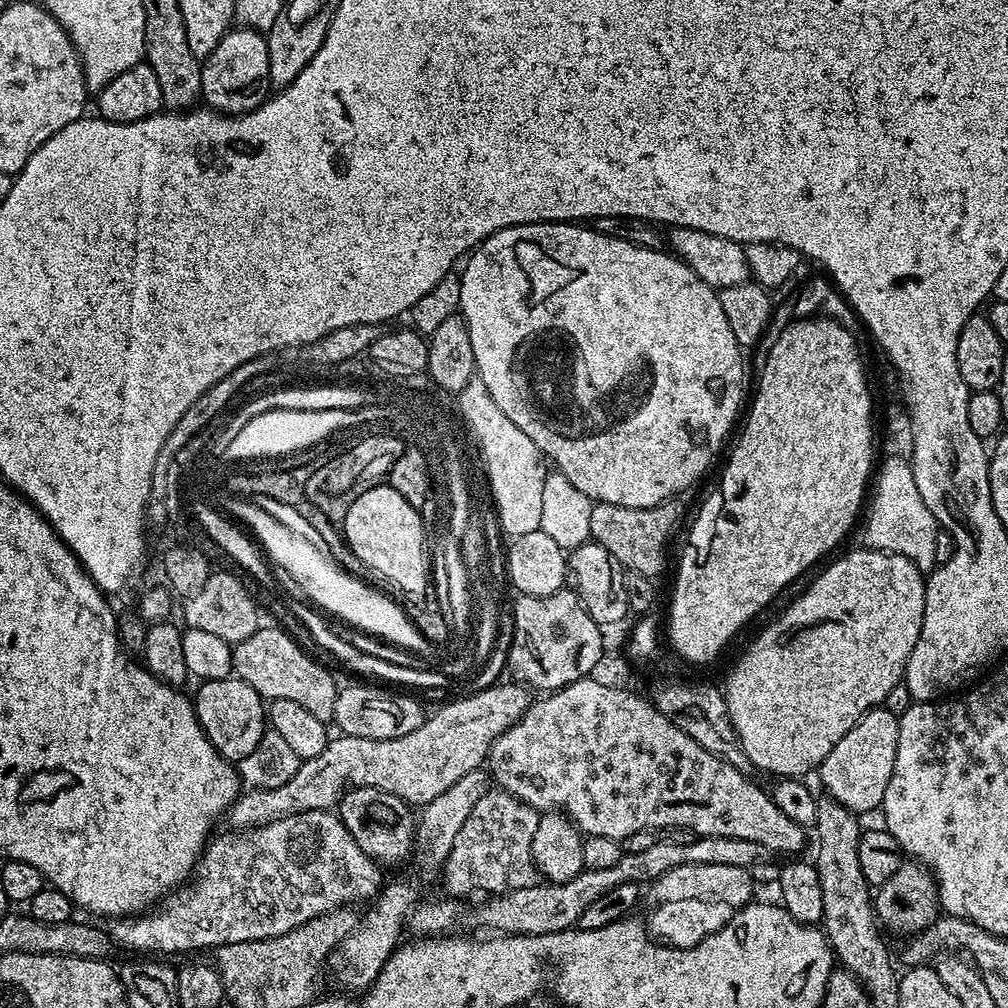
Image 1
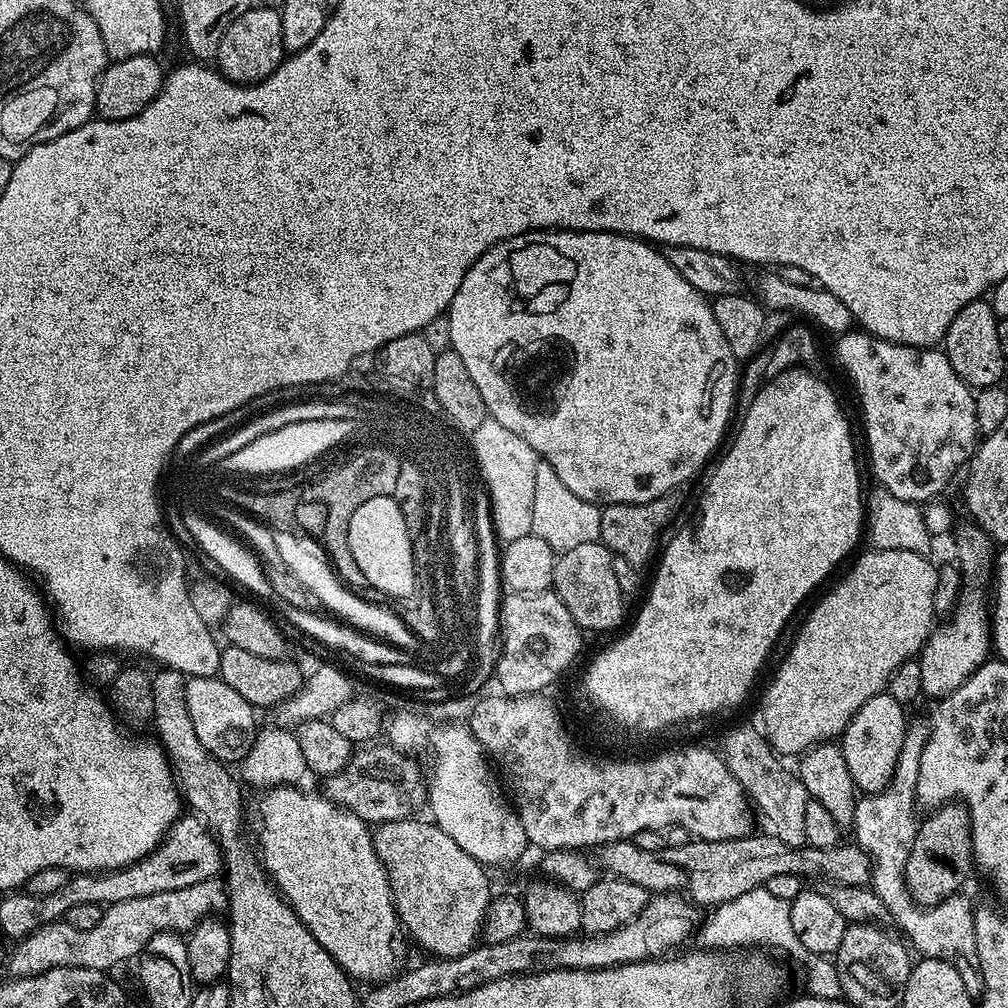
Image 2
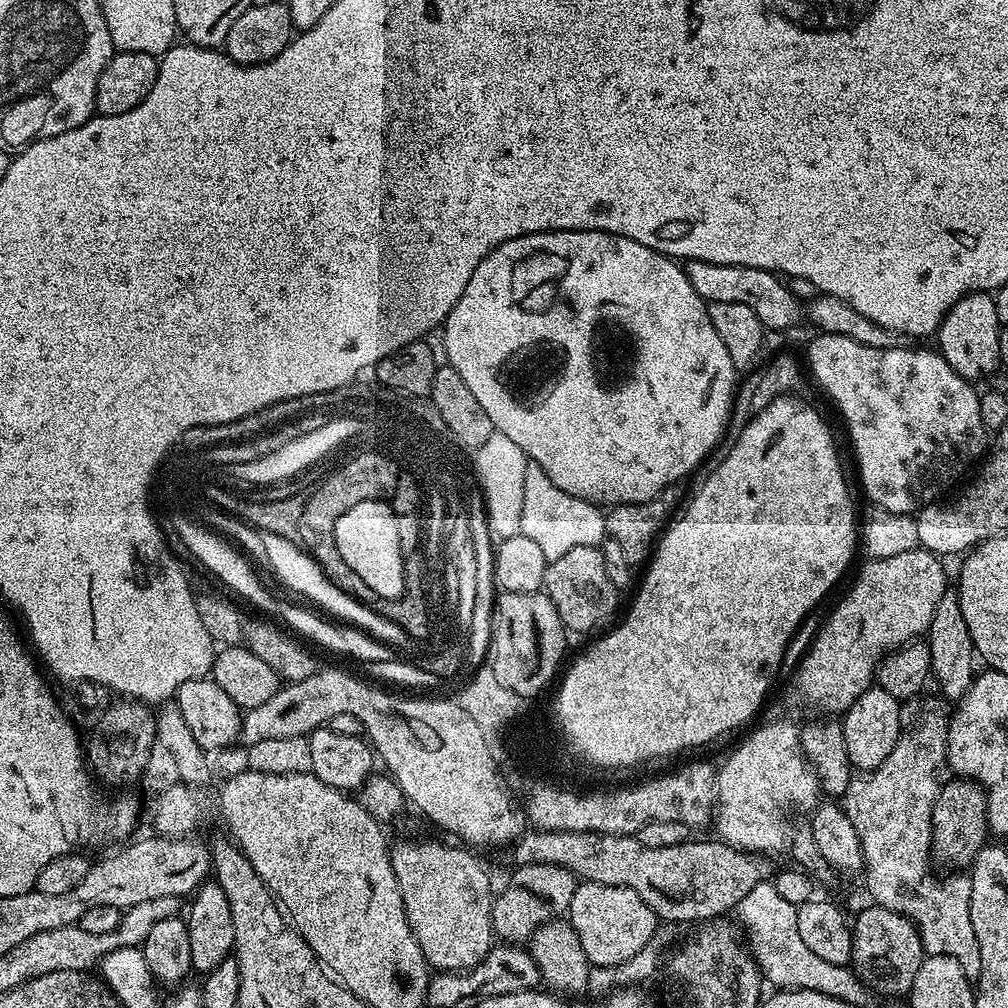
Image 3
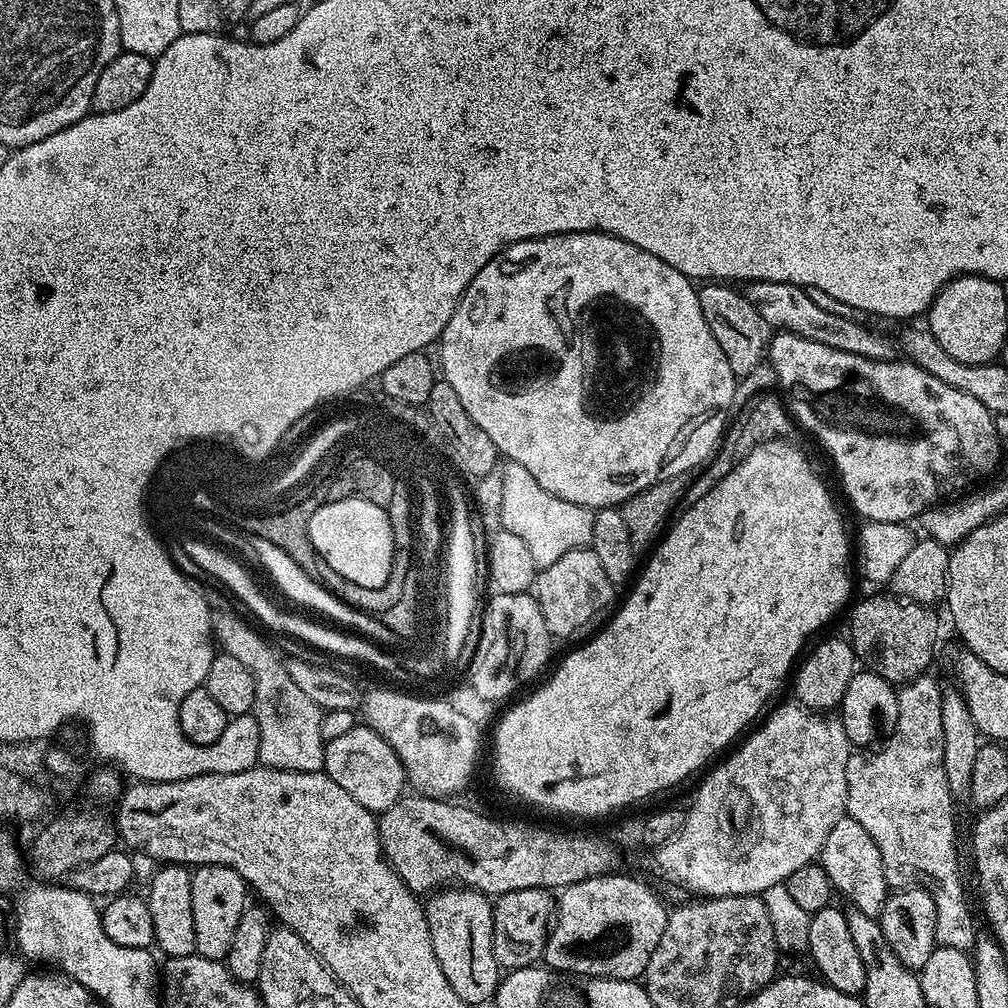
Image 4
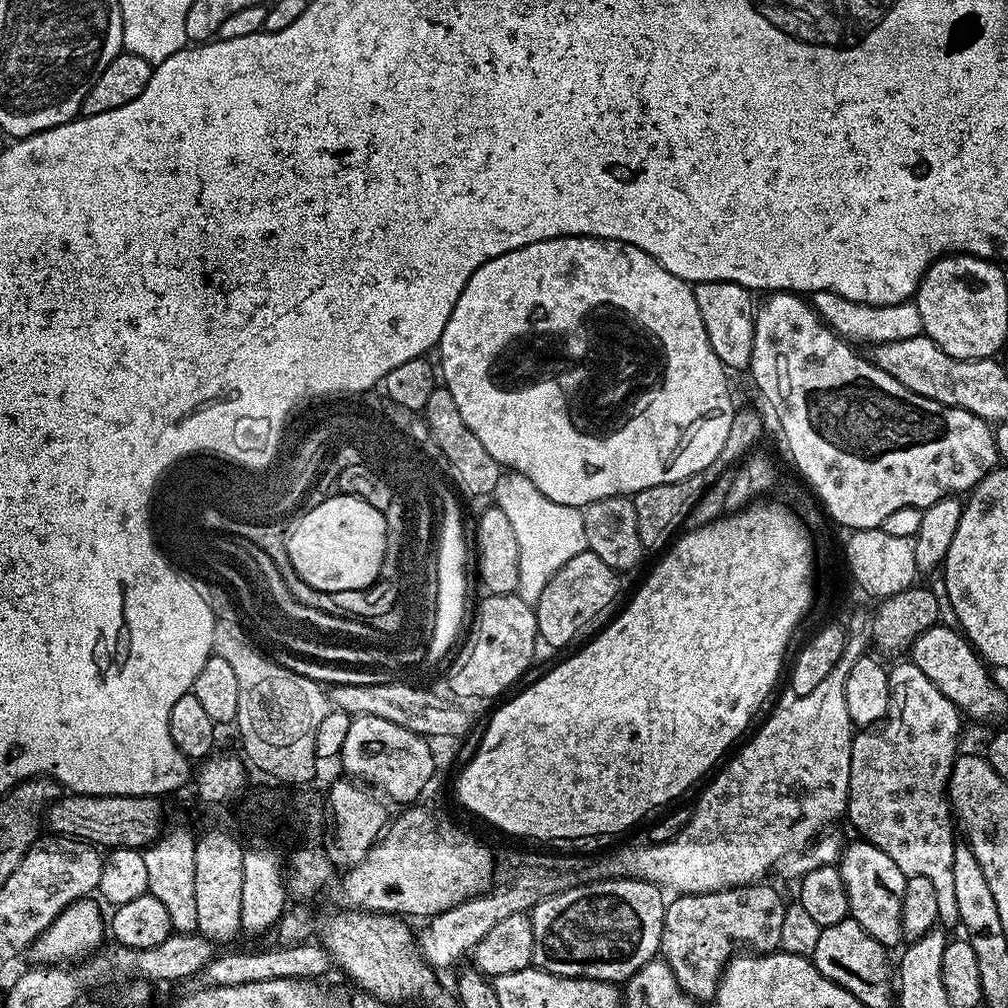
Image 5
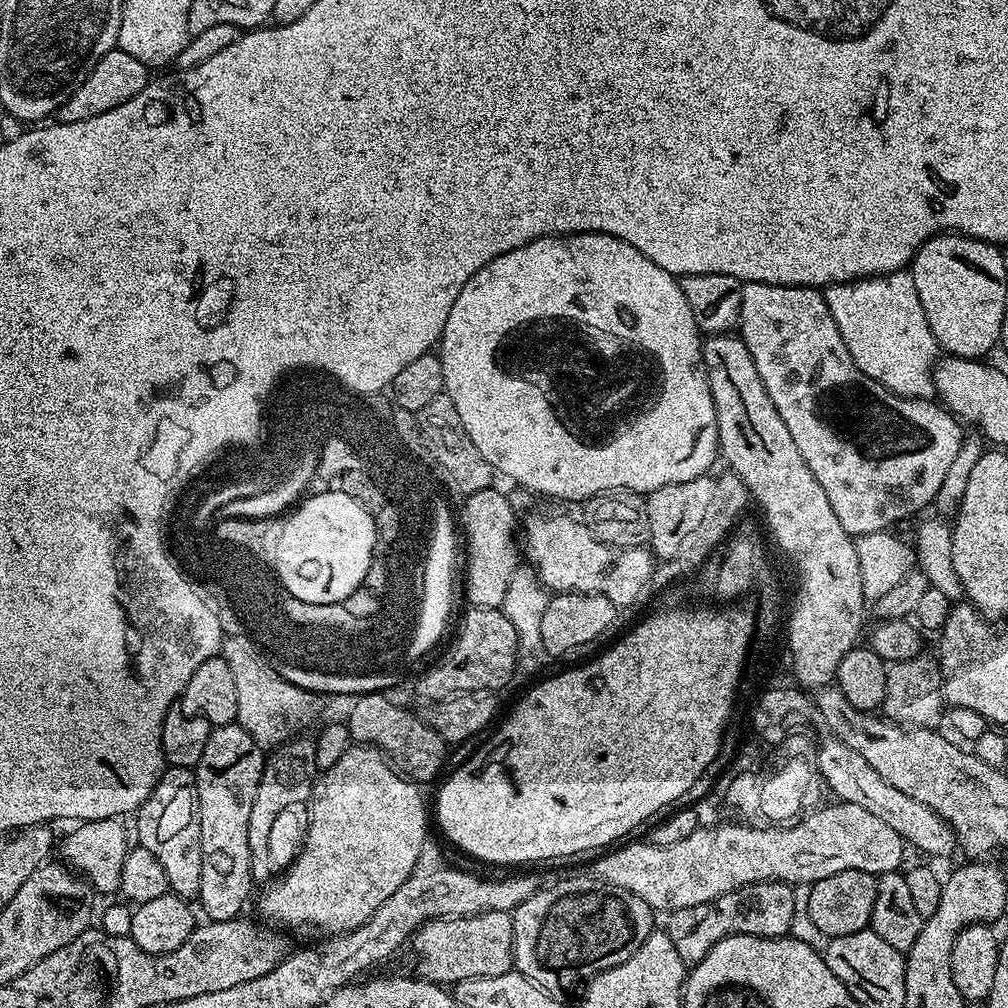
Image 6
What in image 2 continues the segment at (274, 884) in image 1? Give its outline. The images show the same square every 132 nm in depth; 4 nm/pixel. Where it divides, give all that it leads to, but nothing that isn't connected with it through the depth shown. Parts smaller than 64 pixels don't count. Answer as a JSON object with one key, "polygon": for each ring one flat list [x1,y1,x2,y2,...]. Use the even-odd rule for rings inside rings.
{"polygon":[[213,878,198,882,194,886,186,886,182,890,166,890,162,894,150,894,142,898,130,898,126,902,107,905,104,908,102,922,98,922,98,926,93,926,90,930,74,930,74,926,70,926,67,922,47,924,34,930,15,945,16,953,14,951,11,953,6,964,9,972,7,975,12,978,37,976,51,968,85,968,86,970,108,972,115,964,120,964,123,960,135,961,140,951,146,946,146,942,154,938,154,934,159,932,187,934,204,917,223,913,227,903,228,893,225,885,219,879]]}

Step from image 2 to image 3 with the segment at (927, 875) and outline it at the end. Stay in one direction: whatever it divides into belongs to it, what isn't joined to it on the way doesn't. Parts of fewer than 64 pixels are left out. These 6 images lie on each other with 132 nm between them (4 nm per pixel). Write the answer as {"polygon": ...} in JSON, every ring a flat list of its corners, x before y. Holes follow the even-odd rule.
{"polygon":[[952,778,949,784,941,783,932,811,932,846,938,853,939,859,941,856,952,864,971,865,989,840,986,789,975,780,967,778]]}

